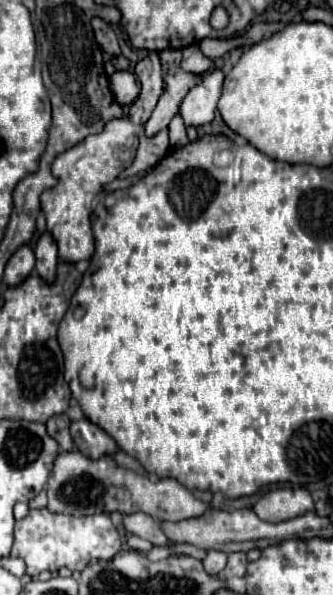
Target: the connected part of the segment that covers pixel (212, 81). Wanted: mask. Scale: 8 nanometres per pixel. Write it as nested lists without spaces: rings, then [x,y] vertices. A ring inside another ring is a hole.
[[[211,70],[203,74],[201,82],[189,90],[179,110],[187,126],[201,126],[213,120],[217,100],[221,96],[221,84],[223,84],[221,70]]]

